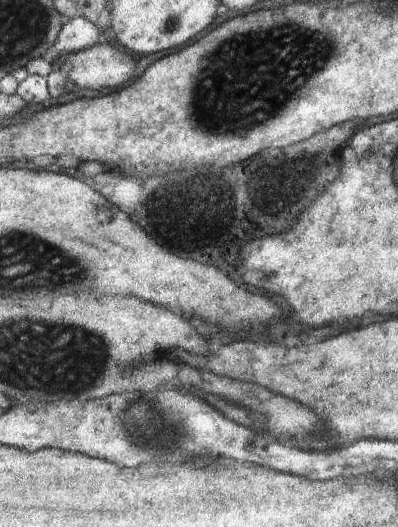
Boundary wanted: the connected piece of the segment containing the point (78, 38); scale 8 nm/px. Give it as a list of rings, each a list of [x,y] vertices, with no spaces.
[[[84,17],[66,19],[64,28],[60,31],[59,40],[48,54],[53,70],[58,70],[56,61],[62,55],[94,47],[98,44],[98,39],[100,39],[100,31],[92,21]]]

